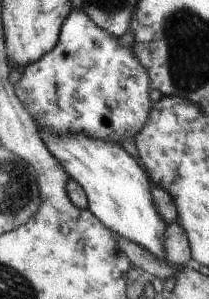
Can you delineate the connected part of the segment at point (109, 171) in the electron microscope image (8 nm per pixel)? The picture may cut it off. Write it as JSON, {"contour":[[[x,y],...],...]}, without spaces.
{"contour":[[[41,131],[52,154],[62,163],[69,178],[80,184],[88,197],[87,209],[115,235],[126,238],[146,249],[159,261],[166,260],[162,241],[168,223],[158,215],[150,195],[150,183],[138,163],[116,143],[92,139],[82,133],[54,135],[52,131]]]}

